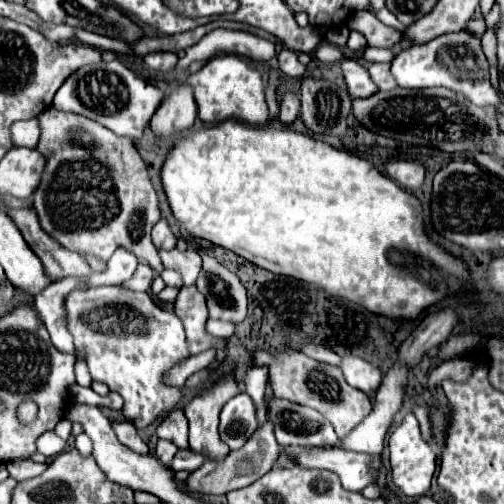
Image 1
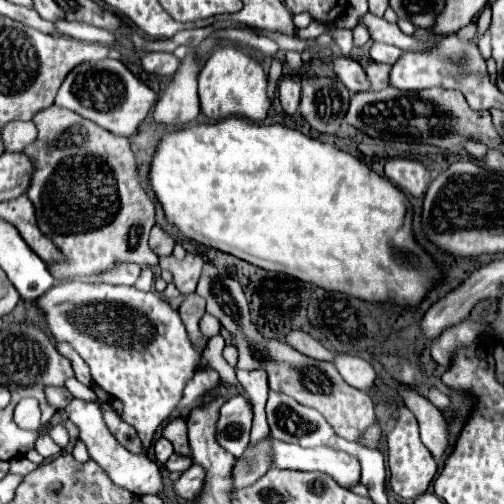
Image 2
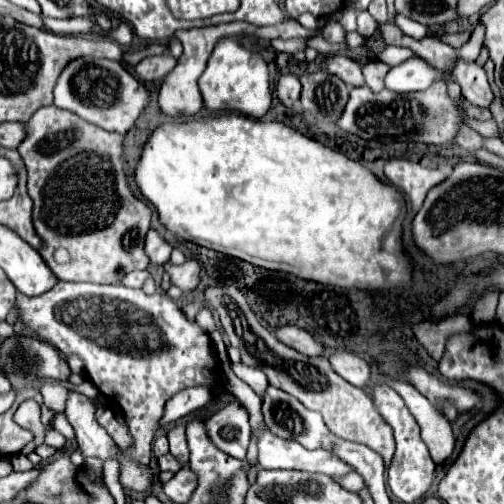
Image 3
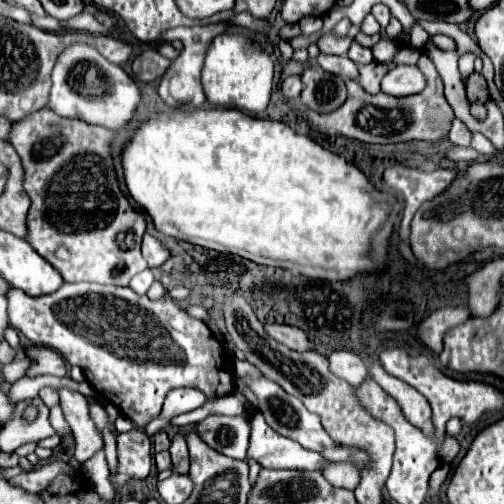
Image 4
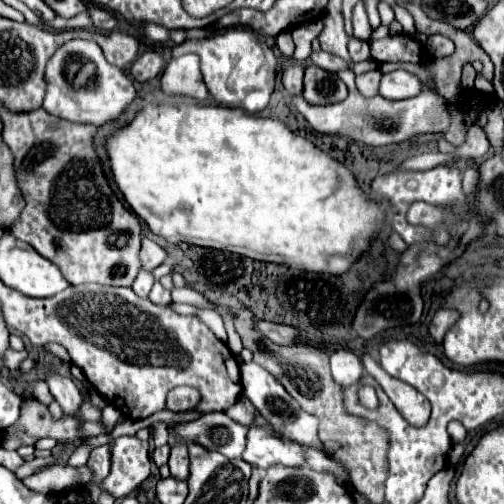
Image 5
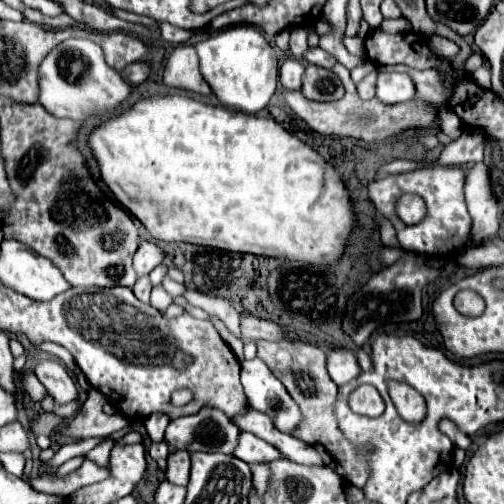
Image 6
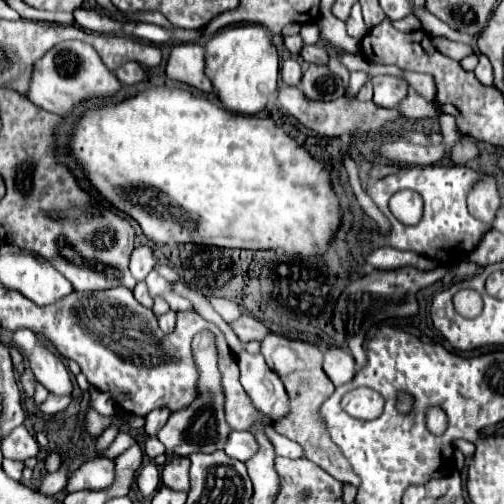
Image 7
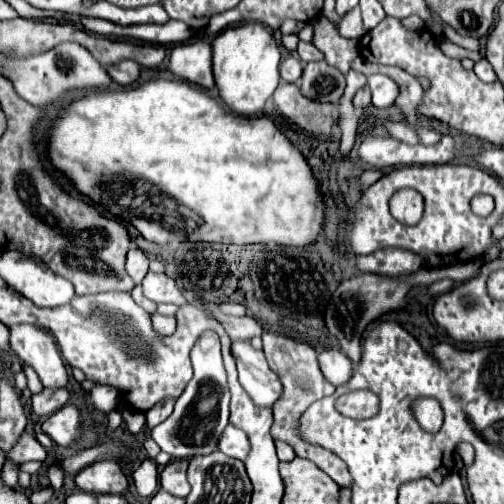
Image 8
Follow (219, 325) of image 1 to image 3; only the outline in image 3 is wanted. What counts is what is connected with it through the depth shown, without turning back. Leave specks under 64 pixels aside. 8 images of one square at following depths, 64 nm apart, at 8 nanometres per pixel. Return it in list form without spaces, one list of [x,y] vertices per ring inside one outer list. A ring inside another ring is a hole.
[[[204,308],[198,316],[196,316],[196,322],[200,324],[200,326],[204,326],[204,330],[206,332],[212,332],[212,330],[216,330],[216,322],[214,322],[214,316],[212,316],[212,312],[208,310],[208,308]]]

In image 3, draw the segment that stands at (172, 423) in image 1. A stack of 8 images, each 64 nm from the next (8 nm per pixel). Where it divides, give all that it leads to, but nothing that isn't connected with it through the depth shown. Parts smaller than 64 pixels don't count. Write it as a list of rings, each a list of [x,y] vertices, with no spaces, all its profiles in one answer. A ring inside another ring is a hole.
[[[174,424],[174,428],[168,430],[166,438],[170,440],[170,454],[176,456],[182,464],[186,464],[188,462],[188,446],[186,446],[184,424]]]

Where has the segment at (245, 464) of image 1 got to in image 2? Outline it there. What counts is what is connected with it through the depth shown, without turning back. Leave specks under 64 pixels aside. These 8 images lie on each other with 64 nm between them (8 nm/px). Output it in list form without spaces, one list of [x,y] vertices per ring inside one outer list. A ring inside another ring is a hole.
[[[266,436],[260,442],[256,442],[254,446],[248,446],[244,450],[244,456],[236,458],[236,462],[232,466],[236,490],[254,484],[260,476],[264,476],[264,472],[270,470],[272,460],[268,460],[268,440],[272,440],[272,436]],[[200,466],[188,468],[188,470],[174,482],[174,492],[176,492],[176,496],[180,496],[180,498],[184,498],[184,500],[194,500],[194,498],[202,492],[202,488],[204,488],[204,476],[206,476],[204,468],[200,468]]]

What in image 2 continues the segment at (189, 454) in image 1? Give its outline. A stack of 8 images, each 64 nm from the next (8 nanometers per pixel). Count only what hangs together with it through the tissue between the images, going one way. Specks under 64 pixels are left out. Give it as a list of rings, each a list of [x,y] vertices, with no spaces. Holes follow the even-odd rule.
[[[172,454],[170,460],[166,462],[166,468],[170,472],[184,472],[188,466],[192,466],[192,458],[190,456],[176,456],[176,454]]]

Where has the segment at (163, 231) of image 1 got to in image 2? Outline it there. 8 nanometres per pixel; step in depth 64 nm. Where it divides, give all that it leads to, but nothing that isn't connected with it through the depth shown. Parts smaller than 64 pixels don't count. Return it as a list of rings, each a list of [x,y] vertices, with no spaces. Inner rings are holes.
[[[154,226],[154,228],[152,228],[152,234],[150,234],[150,246],[154,248],[154,252],[156,252],[160,258],[172,254],[174,244],[176,244],[174,238],[172,238],[168,232],[164,232],[160,226]]]

